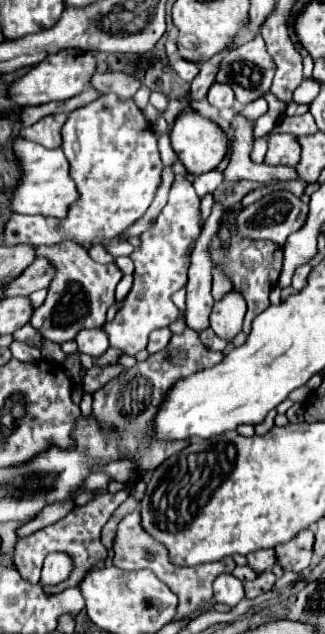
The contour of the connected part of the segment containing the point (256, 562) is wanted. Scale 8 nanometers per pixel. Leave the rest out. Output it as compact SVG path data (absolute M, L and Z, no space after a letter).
M270 548L270 550L252 552L252 554L248 554L246 558L248 558L248 566L250 566L254 572L258 572L258 574L262 574L264 570L270 570L270 568L276 564L276 556L274 556L274 550L272 550L272 548Z

